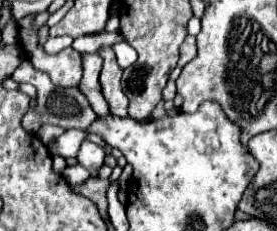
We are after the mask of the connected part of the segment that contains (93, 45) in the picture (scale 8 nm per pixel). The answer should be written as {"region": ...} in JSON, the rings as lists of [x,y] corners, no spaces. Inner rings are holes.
{"region":[[[101,31],[101,33],[97,33],[97,35],[77,37],[71,47],[79,53],[99,53],[101,47],[113,45],[113,43],[117,43],[117,41],[123,41],[119,33],[105,33],[105,31]]]}

